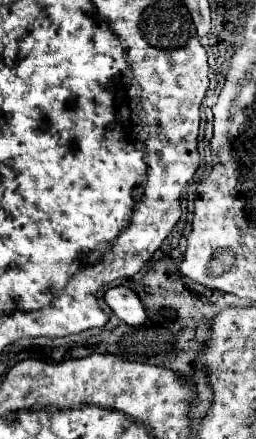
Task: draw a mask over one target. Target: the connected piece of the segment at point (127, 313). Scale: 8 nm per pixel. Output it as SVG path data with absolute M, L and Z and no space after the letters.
M114 286L114 288L106 290L104 300L112 308L112 312L126 324L130 324L130 326L144 324L146 308L134 290L130 290L126 286Z

